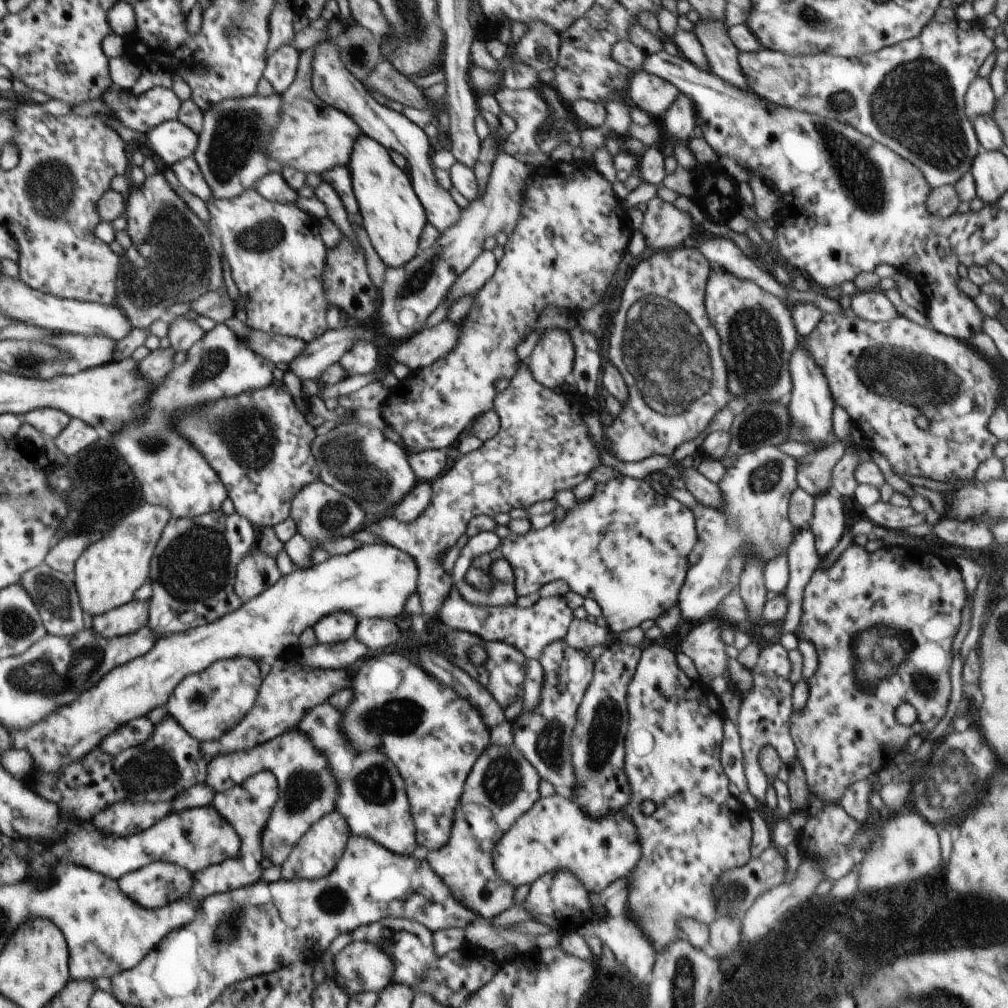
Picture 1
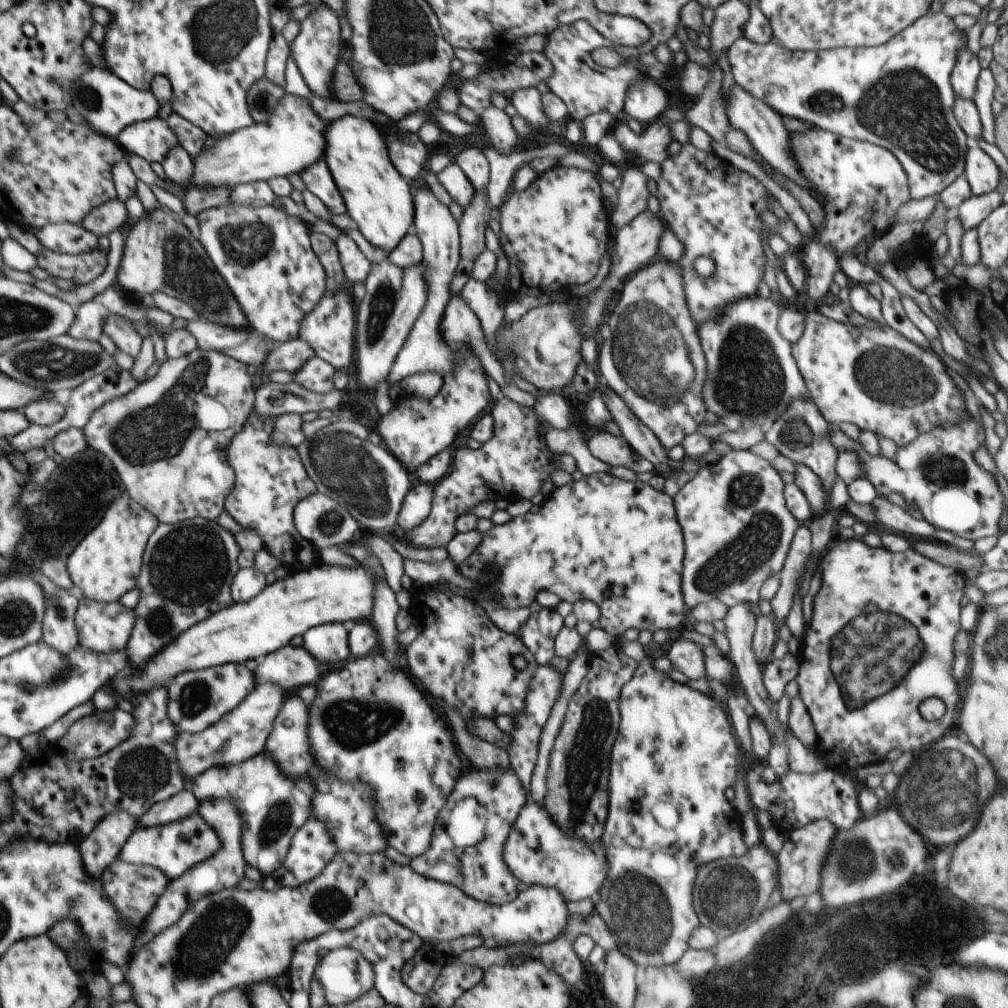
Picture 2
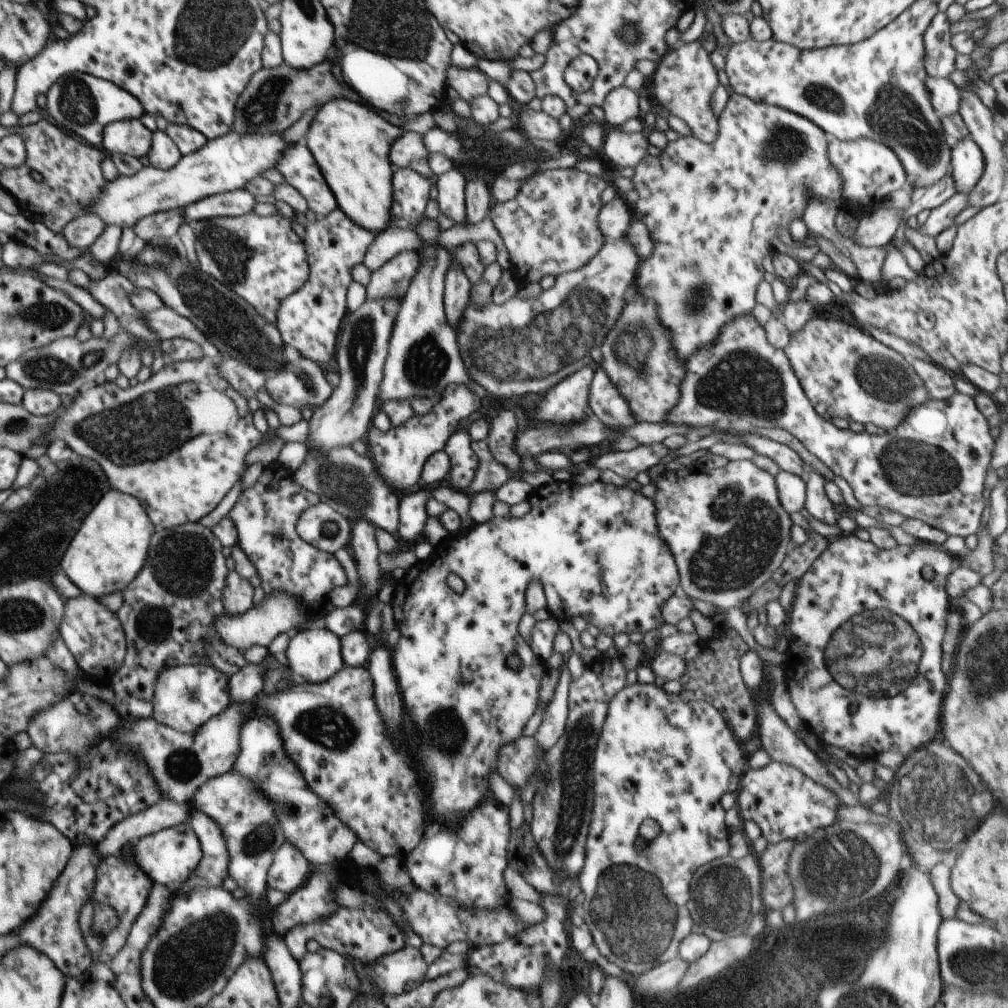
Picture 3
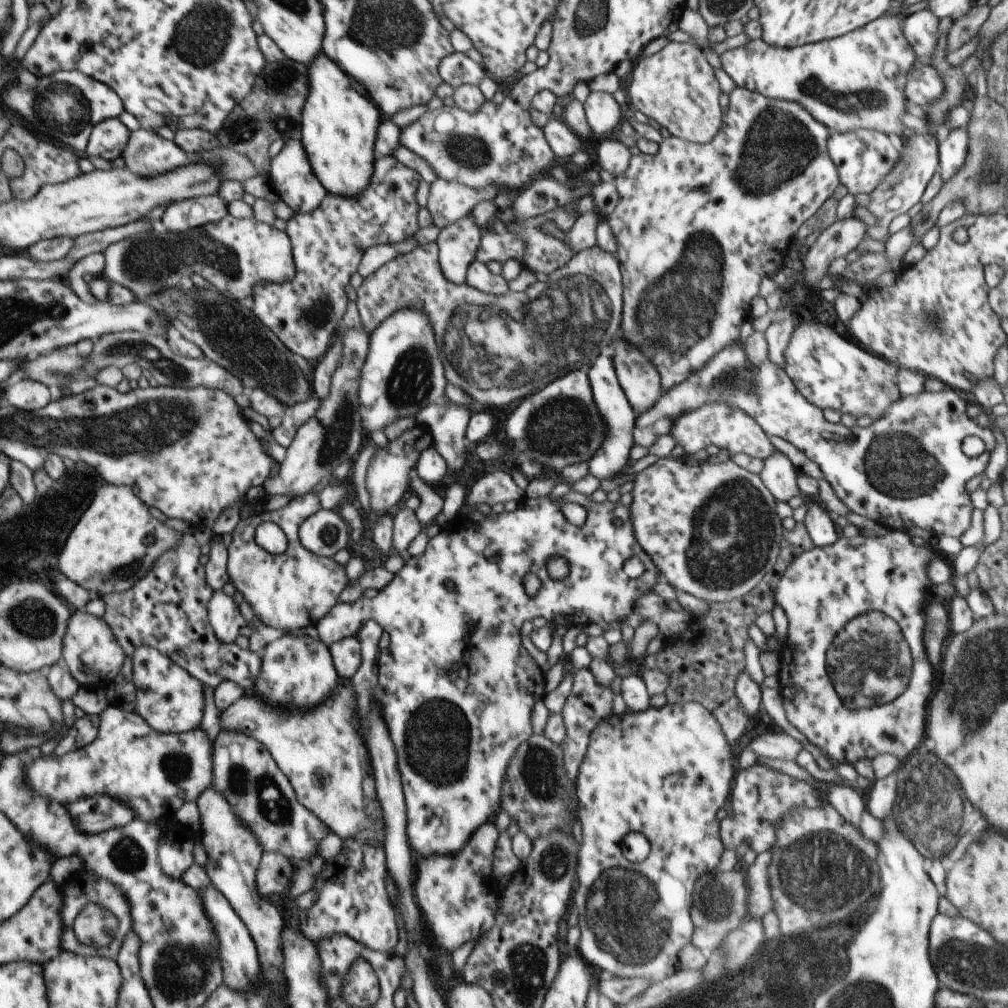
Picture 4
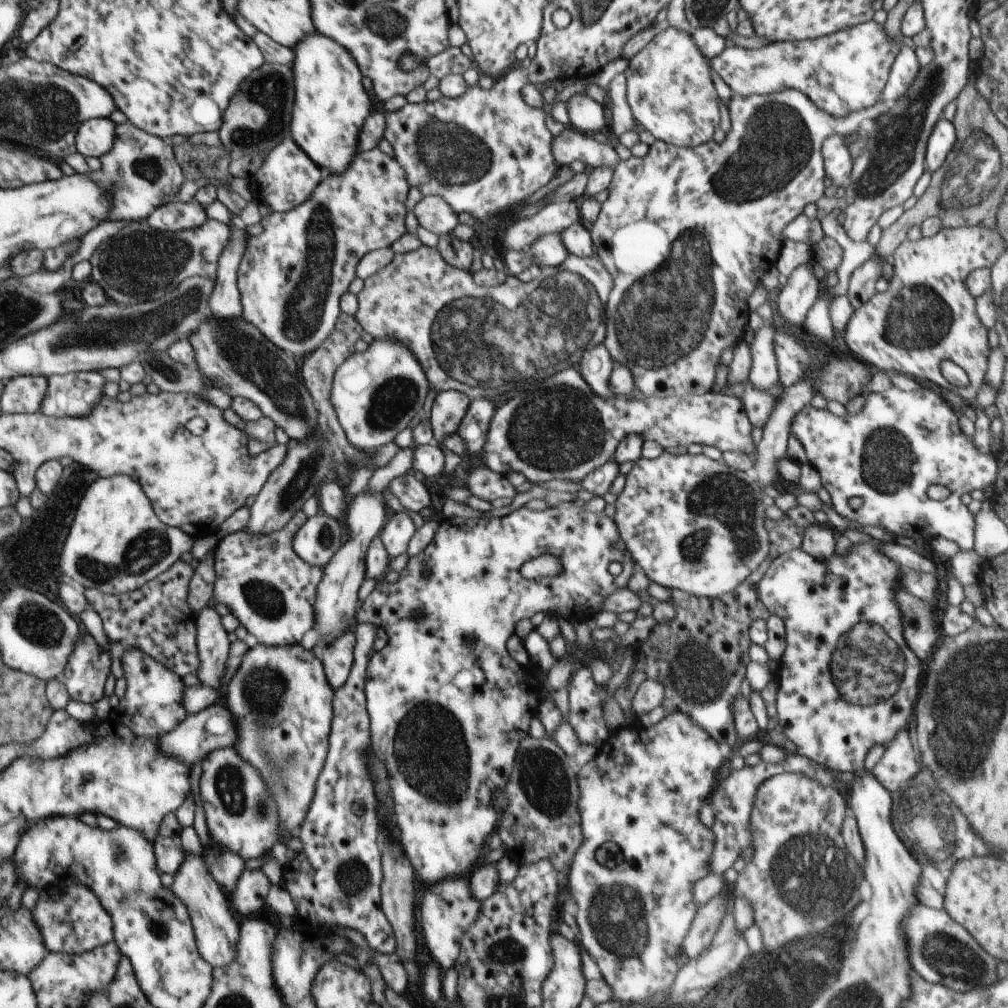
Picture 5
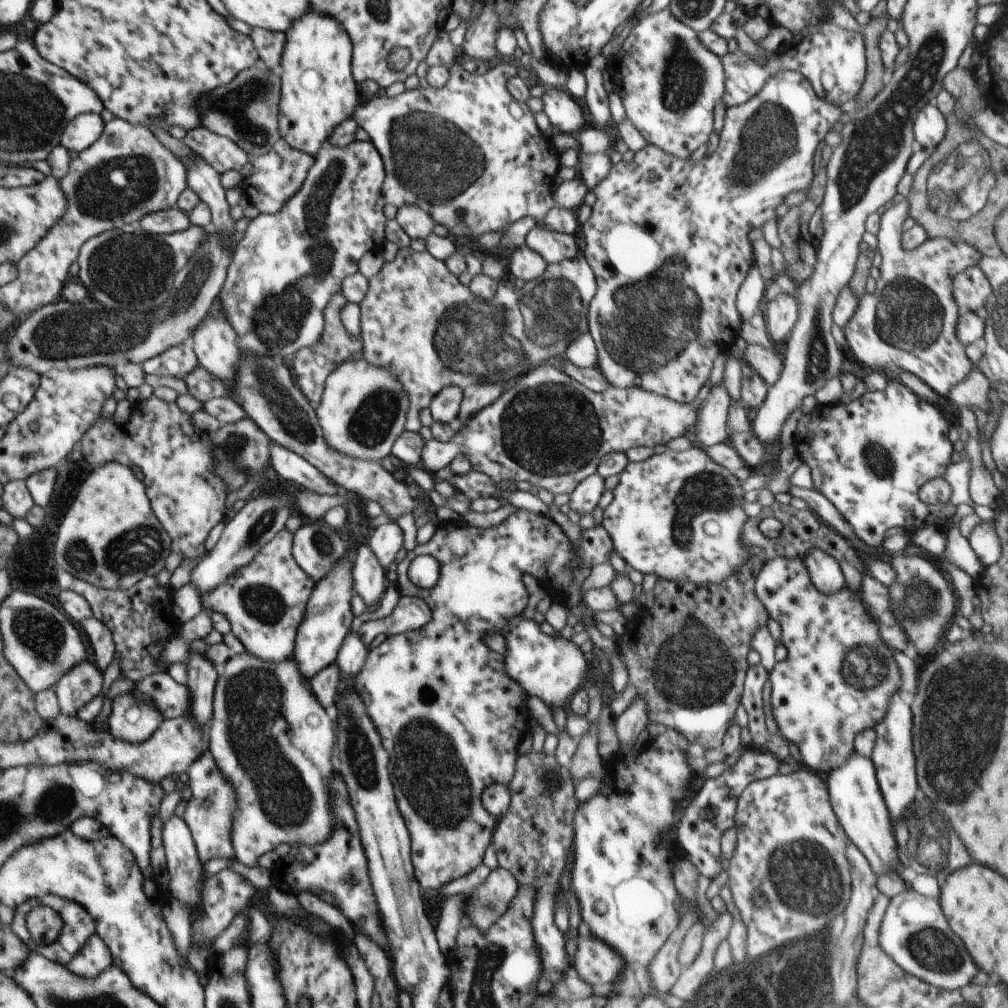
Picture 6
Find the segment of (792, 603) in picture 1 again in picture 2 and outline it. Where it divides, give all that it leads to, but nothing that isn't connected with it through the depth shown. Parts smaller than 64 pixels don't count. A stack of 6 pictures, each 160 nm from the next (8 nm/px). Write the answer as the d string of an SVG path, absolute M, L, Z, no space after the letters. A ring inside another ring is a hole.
M801 523L794 533L782 570L779 572L780 586L771 600L772 614L779 623L784 623L795 594L799 590L799 581L805 572L805 565L812 553L812 532L806 523Z

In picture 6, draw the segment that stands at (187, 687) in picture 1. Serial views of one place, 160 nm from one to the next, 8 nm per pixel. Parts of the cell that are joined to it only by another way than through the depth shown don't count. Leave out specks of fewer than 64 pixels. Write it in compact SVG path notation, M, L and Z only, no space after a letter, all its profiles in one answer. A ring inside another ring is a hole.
M132 690L114 697L112 707L108 730L132 744L148 740L165 719L150 699L139 699Z

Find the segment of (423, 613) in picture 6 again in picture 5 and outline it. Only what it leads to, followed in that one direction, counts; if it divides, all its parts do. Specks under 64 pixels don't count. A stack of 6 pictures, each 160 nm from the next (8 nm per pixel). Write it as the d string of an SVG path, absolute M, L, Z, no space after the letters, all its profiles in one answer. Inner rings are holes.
M358 623L356 626L356 632L353 632L356 637L356 644L353 650L353 665L346 679L346 682L336 690L334 694L334 720L332 720L332 732L330 732L330 748L328 748L328 758L326 758L326 764L324 764L324 770L320 772L320 778L318 778L318 784L316 784L316 796L308 807L308 812L304 817L303 823L299 826L297 834L304 848L302 848L302 854L294 860L294 868L298 868L298 862L304 860L304 864L310 864L310 868L298 868L298 872L294 872L294 876L290 876L290 880L286 880L286 890L292 894L294 898L294 904L296 904L296 914L300 914L302 918L310 920L310 922L316 922L316 924L326 924L331 928L341 927L349 929L350 931L358 931L360 935L366 939L368 946L374 951L380 954L392 954L395 952L397 947L397 940L394 936L394 931L391 922L386 918L382 908L380 908L380 882L382 882L382 866L380 866L380 850L378 850L378 832L380 832L380 822L378 822L378 812L376 812L376 806L378 806L379 800L376 800L374 796L374 784L372 784L372 778L370 778L370 770L366 766L368 762L368 752L370 752L370 734L368 734L368 711L367 711L367 696L365 695L365 682L366 682L366 671L369 660L371 659L372 653L374 652L374 640L376 638L376 630L373 624L370 623Z

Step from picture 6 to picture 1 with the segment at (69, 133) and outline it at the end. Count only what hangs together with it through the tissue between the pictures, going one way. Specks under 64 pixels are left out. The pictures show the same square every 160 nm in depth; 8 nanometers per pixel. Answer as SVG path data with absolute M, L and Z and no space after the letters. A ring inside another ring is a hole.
M178 119L159 124L145 135L141 142L145 145L148 138L148 147L144 150L162 166L192 157L197 147L198 135Z

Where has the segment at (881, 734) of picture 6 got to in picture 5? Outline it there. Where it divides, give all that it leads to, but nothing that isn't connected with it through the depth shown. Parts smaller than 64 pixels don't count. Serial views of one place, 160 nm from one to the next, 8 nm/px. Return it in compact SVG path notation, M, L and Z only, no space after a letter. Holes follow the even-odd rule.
M906 730L900 731L885 748L885 753L881 756L880 762L875 764L871 774L886 790L893 793L902 788L907 780L912 779L918 770Z

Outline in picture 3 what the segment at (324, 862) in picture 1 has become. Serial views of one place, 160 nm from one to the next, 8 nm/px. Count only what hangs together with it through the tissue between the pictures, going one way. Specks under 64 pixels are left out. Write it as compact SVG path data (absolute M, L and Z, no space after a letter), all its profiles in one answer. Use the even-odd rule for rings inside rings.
M284 841L275 852L267 872L267 886L289 895L306 884L314 868L310 861L290 841Z

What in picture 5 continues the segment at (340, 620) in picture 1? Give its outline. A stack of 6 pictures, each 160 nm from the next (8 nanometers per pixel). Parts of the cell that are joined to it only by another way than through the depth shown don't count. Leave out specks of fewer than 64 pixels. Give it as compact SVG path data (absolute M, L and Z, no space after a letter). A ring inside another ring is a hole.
M300 643L284 646L255 645L243 656L232 680L224 687L226 706L235 716L238 738L234 748L244 760L250 760L266 776L266 786L275 798L281 825L287 834L297 833L314 798L318 774L326 760L328 734L332 720L332 696L320 657Z

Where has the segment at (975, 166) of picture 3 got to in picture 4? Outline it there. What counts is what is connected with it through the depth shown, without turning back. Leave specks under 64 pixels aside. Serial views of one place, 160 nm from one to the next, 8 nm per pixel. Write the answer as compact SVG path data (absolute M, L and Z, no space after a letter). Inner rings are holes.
M954 129L948 138L939 144L939 168L941 177L949 181L964 165L969 151L969 134L966 129Z

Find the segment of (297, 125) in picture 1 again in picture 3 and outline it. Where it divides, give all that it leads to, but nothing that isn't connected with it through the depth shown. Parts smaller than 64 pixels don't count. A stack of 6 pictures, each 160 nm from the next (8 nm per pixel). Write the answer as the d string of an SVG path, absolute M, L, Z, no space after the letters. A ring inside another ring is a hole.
M230 131L224 136L207 141L196 152L183 155L171 169L162 170L151 166L144 167L130 177L120 174L114 182L104 185L102 194L84 213L100 215L105 226L120 225L126 228L136 224L141 218L160 211L183 209L212 195L244 189L253 178L274 169L290 145L292 144L282 137L282 132L278 131L261 135Z

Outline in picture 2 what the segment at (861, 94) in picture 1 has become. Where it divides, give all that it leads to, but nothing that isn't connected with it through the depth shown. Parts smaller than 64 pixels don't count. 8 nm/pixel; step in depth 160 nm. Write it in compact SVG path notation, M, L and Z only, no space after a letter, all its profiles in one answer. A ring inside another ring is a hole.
M929 10L923 17L916 20L914 24L899 32L898 36L893 36L890 42L886 42L884 46L878 46L878 48L836 48L836 50L822 50L822 52L792 52L780 46L774 40L766 44L758 44L742 36L736 39L727 50L727 57L735 82L742 85L742 88L750 91L757 99L763 100L773 109L776 109L781 115L798 119L801 122L809 123L811 126L826 129L834 134L851 138L852 140L870 141L889 150L900 161L900 164L906 171L911 198L921 199L940 194L958 176L965 172L965 158L970 138L964 132L961 124L958 124L957 116L954 114L953 106L957 98L953 84L951 83L951 73L953 72L953 68L957 66L959 53L965 51L967 46L968 36L965 31L959 30L956 27L953 18L948 17L942 11L934 13Z

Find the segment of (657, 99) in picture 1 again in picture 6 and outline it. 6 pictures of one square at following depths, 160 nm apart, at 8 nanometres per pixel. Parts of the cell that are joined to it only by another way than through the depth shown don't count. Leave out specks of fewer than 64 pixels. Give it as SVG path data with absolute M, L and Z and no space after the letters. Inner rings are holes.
M547 86L547 92L542 96L544 112L551 124L560 128L562 133L576 134L589 126L580 104L563 88Z

